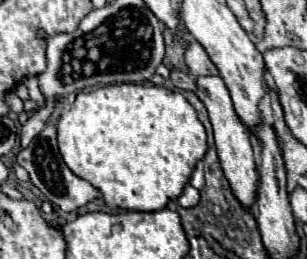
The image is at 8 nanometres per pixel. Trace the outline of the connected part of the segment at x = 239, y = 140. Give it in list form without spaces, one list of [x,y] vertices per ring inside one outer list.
[[[199,77],[197,79],[197,95],[209,111],[219,163],[221,163],[223,173],[231,185],[231,191],[237,197],[237,201],[243,205],[243,209],[251,211],[251,205],[255,205],[255,189],[259,189],[259,171],[255,165],[251,133],[237,117],[233,103],[231,103],[231,97],[229,97],[229,91],[227,91],[221,77]]]

